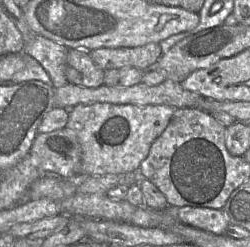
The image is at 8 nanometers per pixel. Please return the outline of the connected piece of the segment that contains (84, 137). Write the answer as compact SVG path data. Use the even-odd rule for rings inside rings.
M93 103L70 109L67 127L78 137L82 150L82 175L123 174L140 169L151 145L168 126L175 108L167 105L117 105Z

